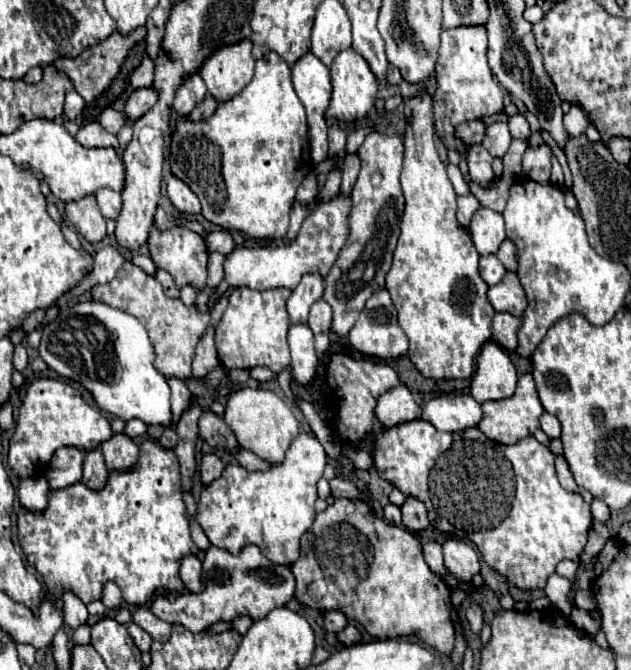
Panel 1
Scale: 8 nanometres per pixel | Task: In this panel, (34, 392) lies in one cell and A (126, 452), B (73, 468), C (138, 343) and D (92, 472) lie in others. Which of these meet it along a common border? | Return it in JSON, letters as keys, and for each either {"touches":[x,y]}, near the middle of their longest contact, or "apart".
{"A":{"touches":[106,439]},"B":{"touches":[61,448]},"C":{"touches":[102,411]},"D":{"touches":[92,449]}}

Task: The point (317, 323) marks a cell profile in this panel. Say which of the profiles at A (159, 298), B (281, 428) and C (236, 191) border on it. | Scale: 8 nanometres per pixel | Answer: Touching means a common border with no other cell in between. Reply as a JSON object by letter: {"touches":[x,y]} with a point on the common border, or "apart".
{"A":"apart","B":"apart","C":"apart"}

